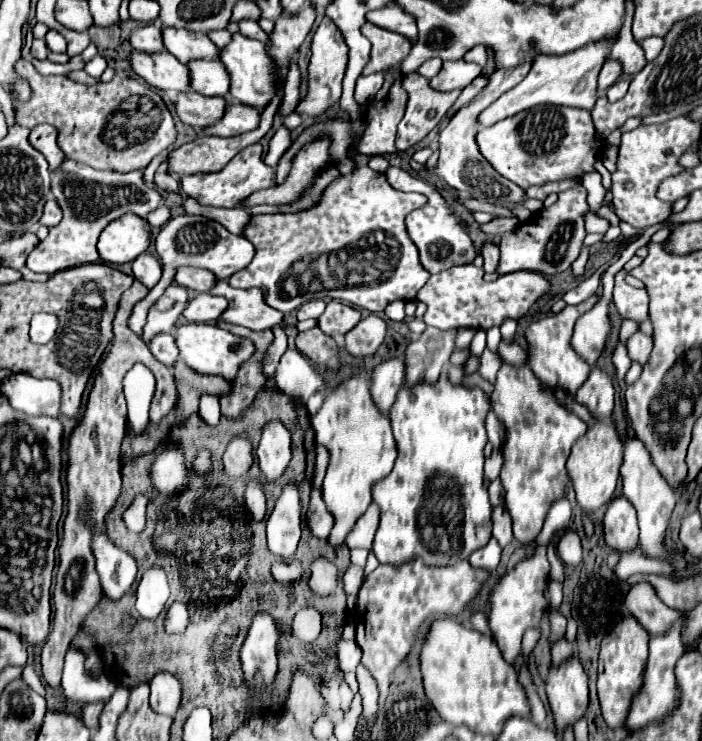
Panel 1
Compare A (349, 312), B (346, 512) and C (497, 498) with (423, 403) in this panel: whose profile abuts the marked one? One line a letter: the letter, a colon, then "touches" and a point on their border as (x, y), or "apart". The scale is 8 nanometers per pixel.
A: apart
B: touches (394, 460)
C: touches (488, 497)

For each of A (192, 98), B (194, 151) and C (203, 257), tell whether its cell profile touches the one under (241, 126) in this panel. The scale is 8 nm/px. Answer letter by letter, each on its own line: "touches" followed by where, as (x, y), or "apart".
A: touches (220, 120)
B: touches (237, 135)
C: apart

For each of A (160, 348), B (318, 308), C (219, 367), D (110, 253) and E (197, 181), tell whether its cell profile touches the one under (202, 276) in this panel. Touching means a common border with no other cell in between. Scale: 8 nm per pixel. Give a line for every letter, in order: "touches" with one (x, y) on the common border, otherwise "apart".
A: apart
B: apart
C: apart
D: apart
E: apart

